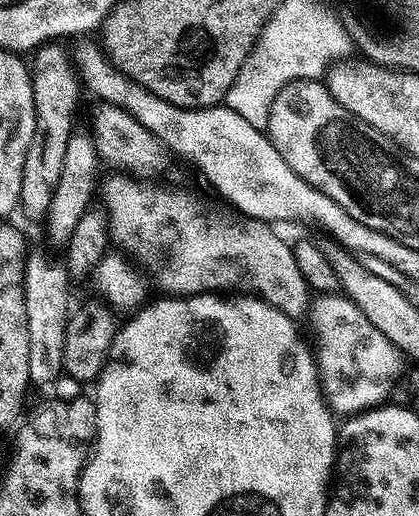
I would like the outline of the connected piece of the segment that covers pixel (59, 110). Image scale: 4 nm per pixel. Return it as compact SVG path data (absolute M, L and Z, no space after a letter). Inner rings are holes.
M61 41L46 42L43 46L37 46L28 58L28 69L32 80L32 100L36 112L36 128L32 132L32 144L28 144L28 156L24 156L24 176L20 176L20 200L18 205L21 213L26 213L30 218L45 219L52 204L52 196L56 192L56 184L60 184L60 168L64 162L64 148L68 146L68 140L75 131L74 113L78 110L78 90L80 91L80 79L74 65L71 51L66 50Z

